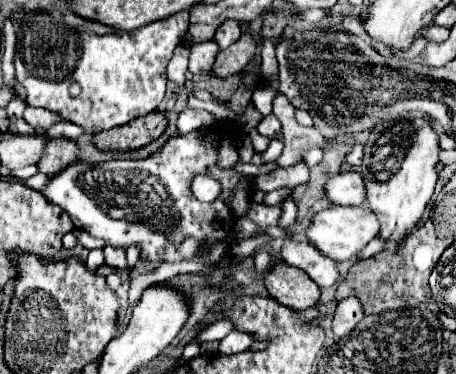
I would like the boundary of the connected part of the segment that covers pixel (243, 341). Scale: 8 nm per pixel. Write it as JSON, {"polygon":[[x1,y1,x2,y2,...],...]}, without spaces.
{"polygon":[[230,331,228,337,224,337,220,341,220,353,222,355,232,355,232,353,242,353,246,349,250,349,250,345,254,343,252,333,244,333,244,331]]}

